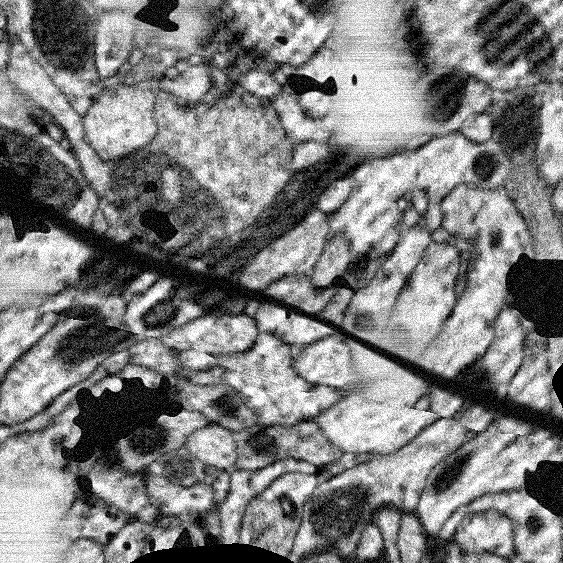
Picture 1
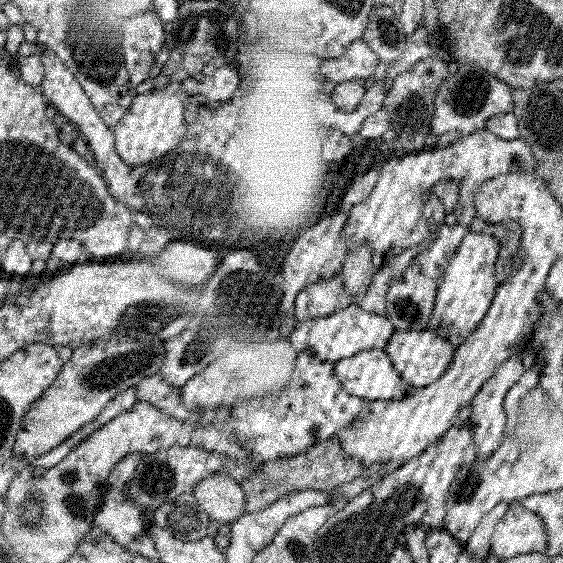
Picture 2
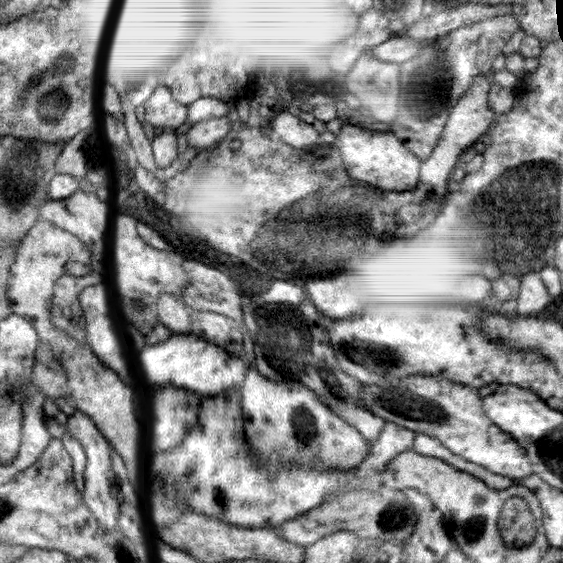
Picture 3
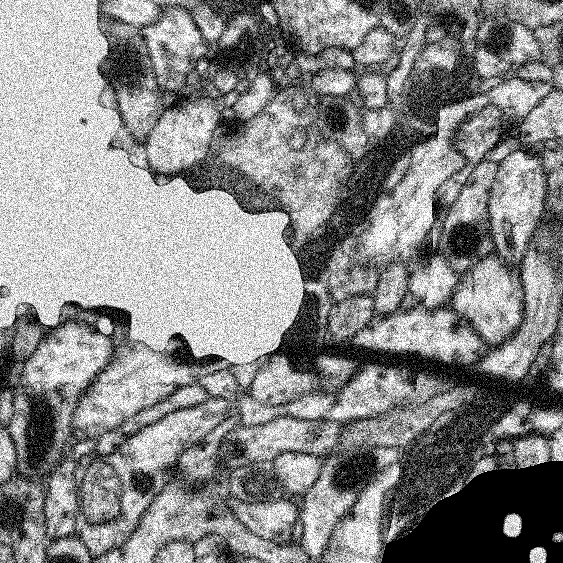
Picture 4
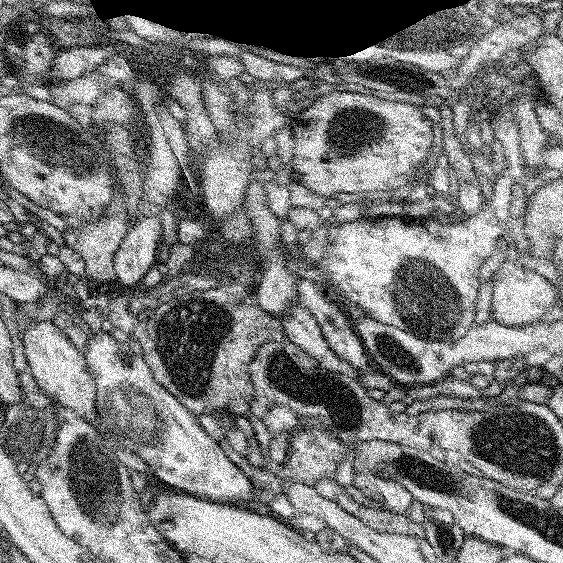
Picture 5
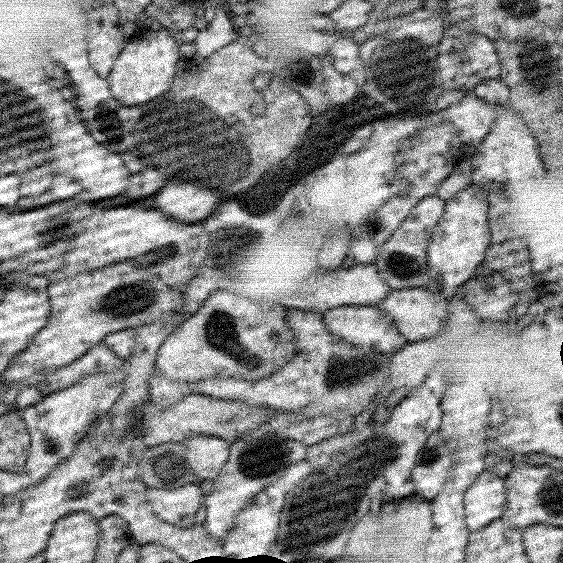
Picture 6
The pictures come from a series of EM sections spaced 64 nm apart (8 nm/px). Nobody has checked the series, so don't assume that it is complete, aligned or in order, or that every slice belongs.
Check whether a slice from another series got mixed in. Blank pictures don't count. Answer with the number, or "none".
5

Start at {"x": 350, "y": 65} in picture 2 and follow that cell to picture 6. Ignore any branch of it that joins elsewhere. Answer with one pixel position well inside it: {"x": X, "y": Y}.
{"x": 353, "y": 14}

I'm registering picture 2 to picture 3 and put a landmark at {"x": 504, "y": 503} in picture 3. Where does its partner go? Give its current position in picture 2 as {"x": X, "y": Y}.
{"x": 44, "y": 482}

